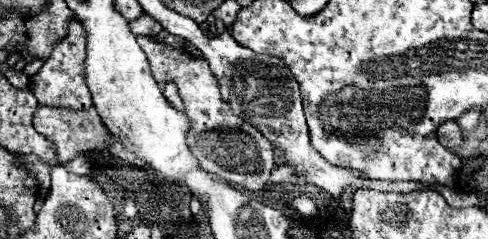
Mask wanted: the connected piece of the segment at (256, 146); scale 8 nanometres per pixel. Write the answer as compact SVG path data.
M144 35L138 37L138 45L150 61L154 79L158 83L174 81L178 85L178 93L184 101L184 111L190 117L188 145L198 157L202 169L246 191L262 191L270 181L270 171L274 169L274 147L256 127L240 119L220 97L220 85L208 61L190 57L186 49L168 49L166 45L160 45Z

